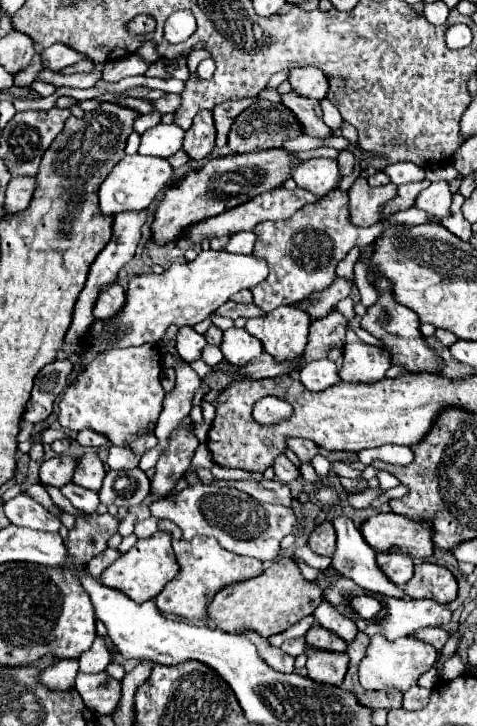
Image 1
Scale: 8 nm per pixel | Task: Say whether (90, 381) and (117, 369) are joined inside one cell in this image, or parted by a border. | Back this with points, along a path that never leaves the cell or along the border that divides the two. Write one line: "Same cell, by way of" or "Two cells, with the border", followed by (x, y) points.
Same cell, by way of (103, 379)

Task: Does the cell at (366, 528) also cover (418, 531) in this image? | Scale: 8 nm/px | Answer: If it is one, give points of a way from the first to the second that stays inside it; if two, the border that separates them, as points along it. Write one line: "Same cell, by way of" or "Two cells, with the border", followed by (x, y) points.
Same cell, by way of (392, 532)

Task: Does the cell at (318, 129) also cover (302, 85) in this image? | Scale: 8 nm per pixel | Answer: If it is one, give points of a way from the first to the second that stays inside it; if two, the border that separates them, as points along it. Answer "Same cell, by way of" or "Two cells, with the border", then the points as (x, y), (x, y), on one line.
Two cells, with the border (291, 91), (294, 92), (294, 94), (298, 94), (298, 96), (304, 98), (313, 98), (314, 100), (320, 101)

